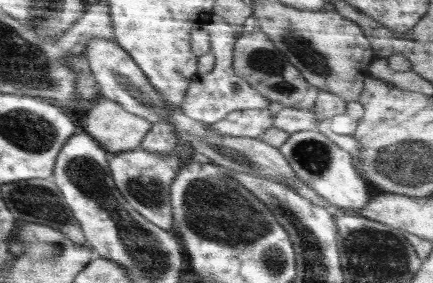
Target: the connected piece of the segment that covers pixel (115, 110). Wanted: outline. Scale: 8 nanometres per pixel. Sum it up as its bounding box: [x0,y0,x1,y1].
[81,96,153,155]

